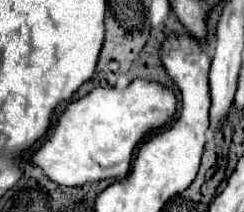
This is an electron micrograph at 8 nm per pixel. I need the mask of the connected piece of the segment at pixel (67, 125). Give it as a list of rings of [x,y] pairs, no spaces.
[[[137,78],[127,88],[93,88],[67,106],[51,138],[39,146],[31,160],[41,166],[53,182],[63,186],[83,186],[107,178],[123,180],[129,174],[137,146],[157,130],[171,126],[175,114],[175,92],[157,80]]]

